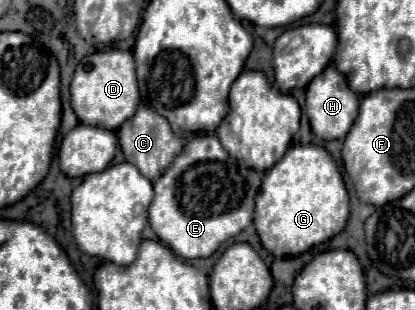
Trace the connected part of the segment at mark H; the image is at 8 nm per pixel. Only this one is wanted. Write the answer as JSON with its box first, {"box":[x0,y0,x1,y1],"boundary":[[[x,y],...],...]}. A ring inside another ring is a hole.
{"box":[307,65,359,139],"boundary":[[[329,65],[325,67],[323,73],[319,73],[309,85],[307,85],[307,117],[311,123],[311,129],[317,137],[321,139],[343,139],[353,121],[357,119],[359,113],[359,95],[353,93],[349,89],[349,85],[345,85],[345,77],[341,77],[341,73]]]}

